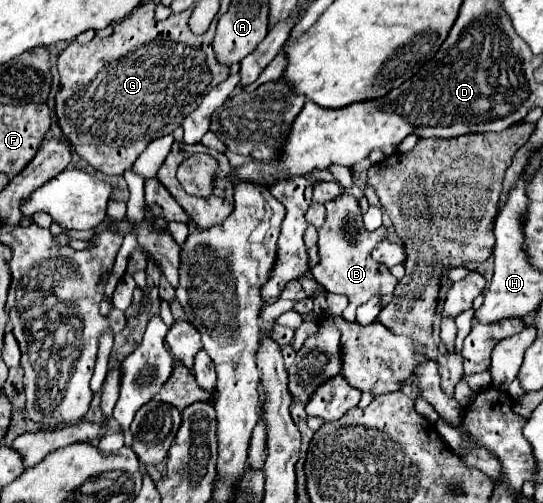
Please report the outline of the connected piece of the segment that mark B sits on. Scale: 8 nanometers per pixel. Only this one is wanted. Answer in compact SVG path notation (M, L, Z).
M340 195L334 201L326 203L326 223L324 227L318 229L318 249L320 249L320 263L312 267L314 279L328 291L328 293L342 293L348 297L348 309L340 313L342 319L353 321L348 317L348 311L356 311L362 303L366 303L370 297L378 295L382 303L386 305L392 299L396 279L390 275L390 271L382 265L376 263L370 253L376 247L378 241L386 237L386 229L380 227L372 233L364 231L362 227L362 215L360 215L360 205L352 195Z

